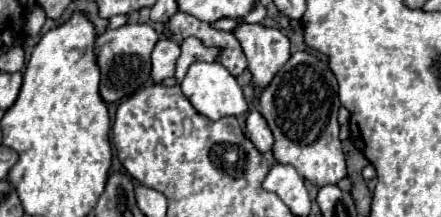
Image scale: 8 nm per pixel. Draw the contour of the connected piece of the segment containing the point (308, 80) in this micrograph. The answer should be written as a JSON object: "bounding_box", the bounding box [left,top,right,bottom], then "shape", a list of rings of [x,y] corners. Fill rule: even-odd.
{"bounding_box":[260,52,346,188],"shape":[[[312,52],[292,54],[260,96],[260,114],[274,134],[276,162],[292,164],[304,180],[318,188],[338,184],[346,176],[346,158],[338,138],[338,108],[338,82],[328,64]]]}

